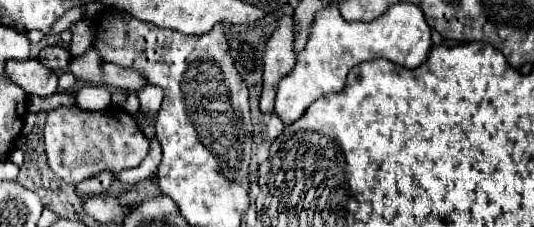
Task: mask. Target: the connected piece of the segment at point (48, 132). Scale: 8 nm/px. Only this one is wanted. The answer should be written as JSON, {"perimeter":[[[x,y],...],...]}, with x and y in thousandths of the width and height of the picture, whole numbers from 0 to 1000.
{"perimeter":[[[144,471],[92,489],[81,568],[81,639],[96,753],[133,815],[170,789],[189,753],[219,771],[230,744],[257,736],[279,674],[279,612],[264,586],[253,515],[230,471],[200,471],[178,498],[159,498]]]}

